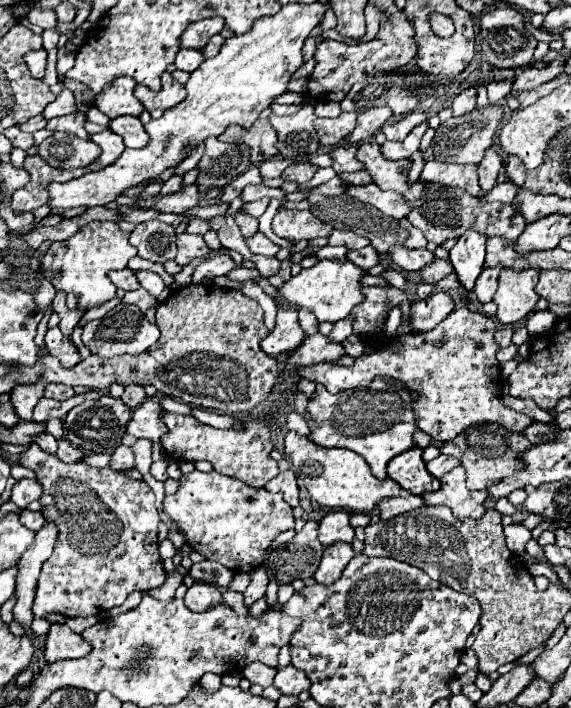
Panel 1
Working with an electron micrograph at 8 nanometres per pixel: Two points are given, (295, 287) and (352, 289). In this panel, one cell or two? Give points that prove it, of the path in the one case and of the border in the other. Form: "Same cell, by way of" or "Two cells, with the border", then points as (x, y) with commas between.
Same cell, by way of (324, 290)

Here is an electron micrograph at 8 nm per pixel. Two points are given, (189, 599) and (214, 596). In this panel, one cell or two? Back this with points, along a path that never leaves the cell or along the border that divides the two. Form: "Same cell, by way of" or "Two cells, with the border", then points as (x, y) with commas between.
Same cell, by way of (202, 598)

